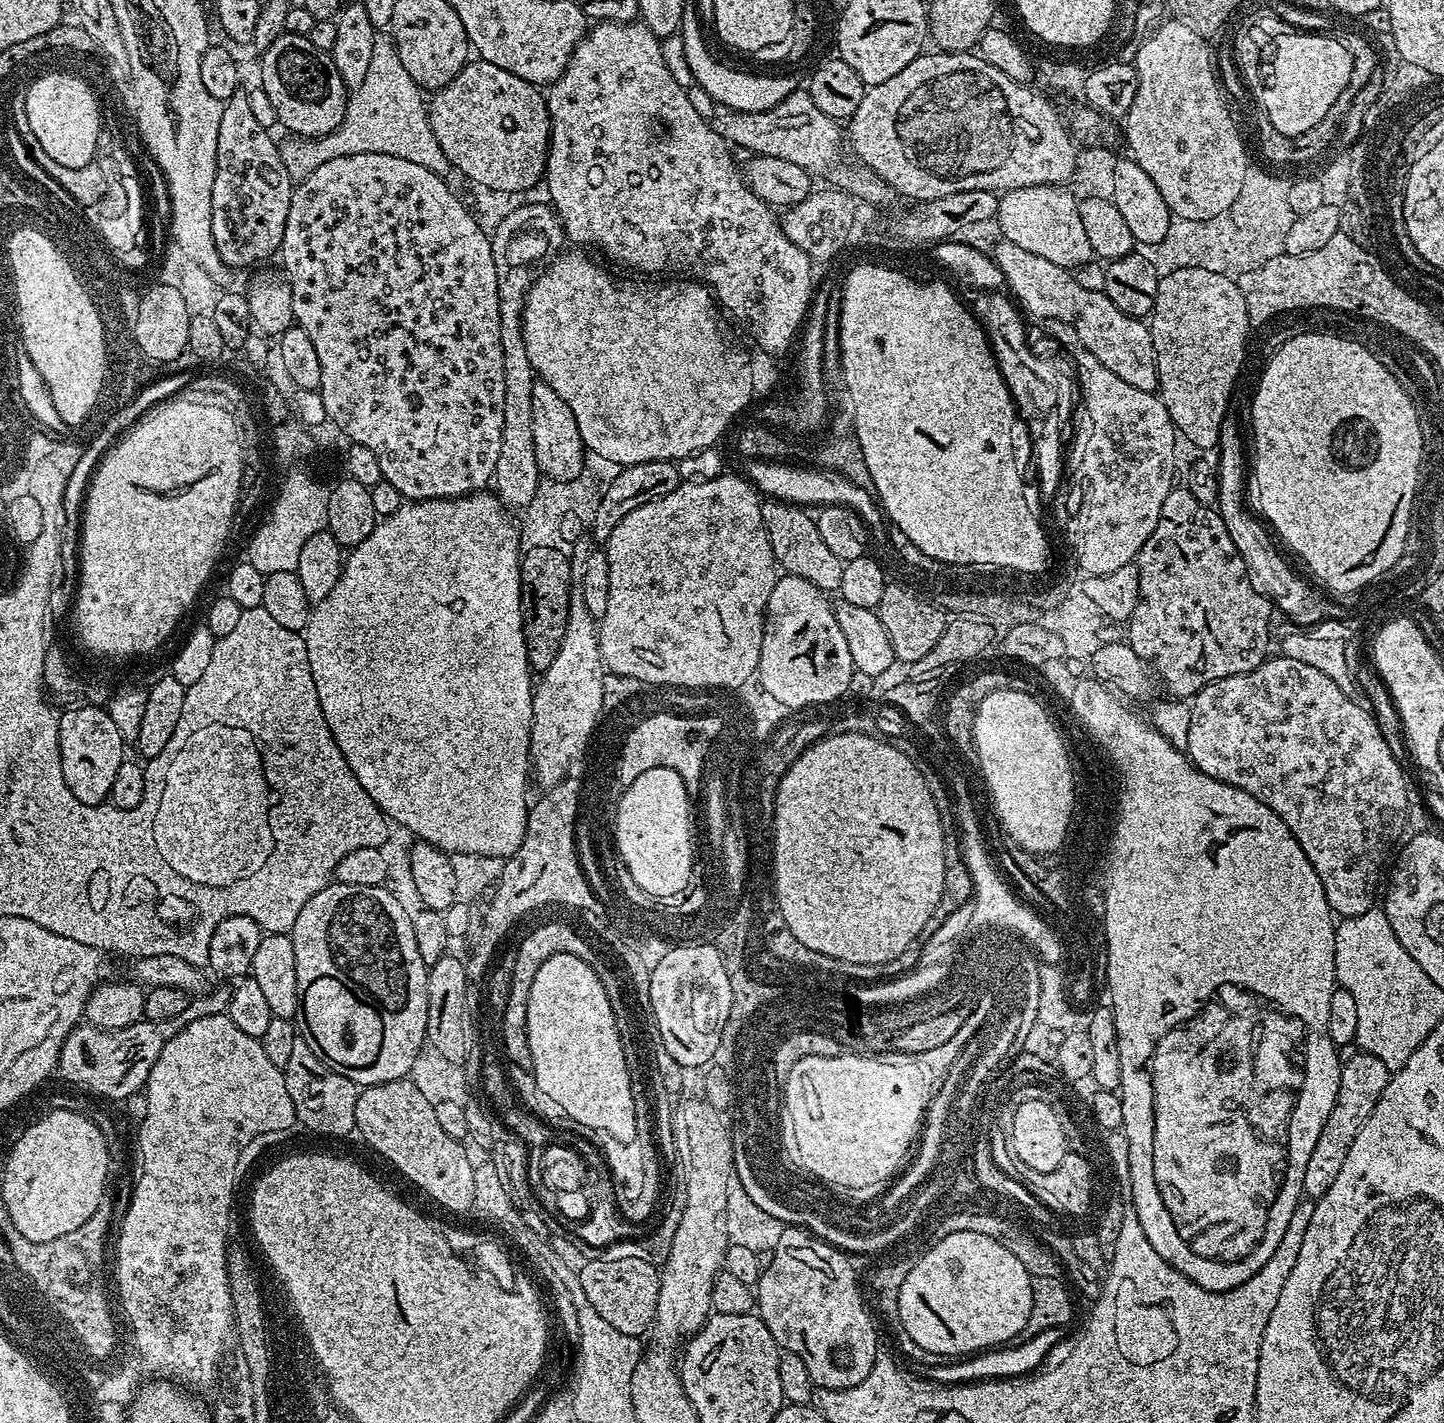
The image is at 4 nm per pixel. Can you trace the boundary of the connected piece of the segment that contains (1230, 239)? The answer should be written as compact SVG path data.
M1249 167L1246 182L1242 182L1242 194L1238 194L1234 206L1209 220L1173 219L1166 238L1147 249L1148 261L1161 277L1183 268L1214 270L1214 274L1233 278L1258 270L1270 258L1285 255L1284 235L1294 219L1291 189L1292 184L1282 177Z

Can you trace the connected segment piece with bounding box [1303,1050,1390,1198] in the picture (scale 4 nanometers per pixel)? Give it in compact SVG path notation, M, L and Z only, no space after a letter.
M1353 1051L1353 1056L1340 1065L1340 1081L1338 1082L1338 1098L1334 1102L1334 1110L1330 1110L1330 1118L1322 1126L1322 1134L1318 1134L1318 1142L1314 1142L1314 1150L1310 1153L1310 1162L1306 1162L1303 1195L1318 1198L1330 1190L1334 1178L1338 1178L1338 1170L1342 1170L1342 1162L1346 1162L1354 1138L1358 1138L1358 1130L1370 1118L1374 1106L1378 1106L1378 1098L1382 1098L1382 1090L1386 1090L1390 1069L1386 1062L1374 1058L1369 1052Z

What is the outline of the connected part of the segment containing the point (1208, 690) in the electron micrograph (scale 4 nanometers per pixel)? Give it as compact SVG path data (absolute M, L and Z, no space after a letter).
M1283 654L1274 656L1265 659L1263 664L1246 674L1234 674L1230 678L1210 682L1201 692L1191 697L1190 732L1187 735L1186 755L1199 772L1218 782L1226 782L1238 790L1246 790L1246 794L1270 806L1270 810L1274 810L1274 814L1278 814L1278 818L1286 822L1290 834L1294 834L1298 846L1302 846L1302 854L1310 858L1310 866L1314 866L1319 880L1322 881L1322 890L1326 890L1326 902L1337 917L1366 914L1366 910L1370 910L1377 903L1384 863L1387 862L1388 855L1390 860L1394 849L1401 843L1400 835L1408 824L1408 780L1404 777L1405 765L1399 764L1394 754L1390 754L1390 746L1386 746L1386 738L1382 738L1382 730L1375 716L1363 703L1355 704L1357 701L1345 694L1337 684L1330 682L1330 678L1322 674L1322 670L1314 666L1306 666L1306 662L1298 662Z

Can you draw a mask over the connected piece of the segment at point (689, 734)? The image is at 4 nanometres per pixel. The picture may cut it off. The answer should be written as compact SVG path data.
M660 716L640 725L632 733L624 750L623 778L631 780L646 774L646 770L669 768L683 778L685 784L696 785L700 773L700 760L704 756L709 737L716 733L716 720L679 720L671 716Z

